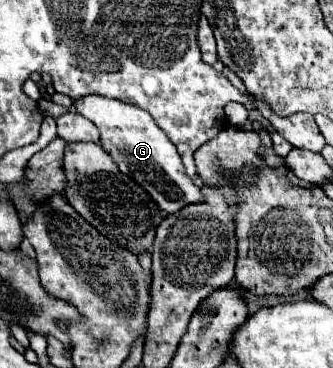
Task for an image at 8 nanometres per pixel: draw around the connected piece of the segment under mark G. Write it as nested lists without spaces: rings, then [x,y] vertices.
[[[85,96],[73,102],[75,110],[89,118],[101,132],[101,146],[113,156],[121,172],[129,174],[137,184],[141,184],[151,198],[167,214],[177,214],[183,206],[203,202],[201,186],[197,186],[183,168],[183,162],[177,154],[177,148],[155,124],[155,120],[141,108],[125,104],[119,100],[109,100],[103,96]]]

